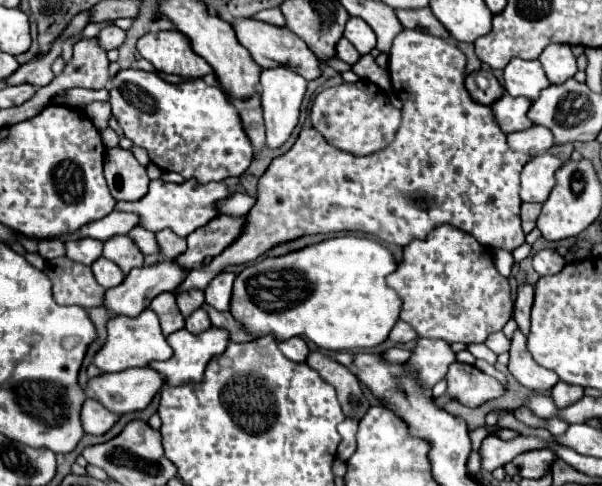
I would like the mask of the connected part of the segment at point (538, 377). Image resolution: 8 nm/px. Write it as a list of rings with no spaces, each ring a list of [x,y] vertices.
[[[515,330],[509,354],[511,354],[509,372],[525,388],[529,388],[533,392],[549,392],[559,382],[557,374],[553,374],[551,370],[545,370],[543,366],[537,366],[537,362],[533,362],[531,354],[527,350],[527,336],[521,330]]]

